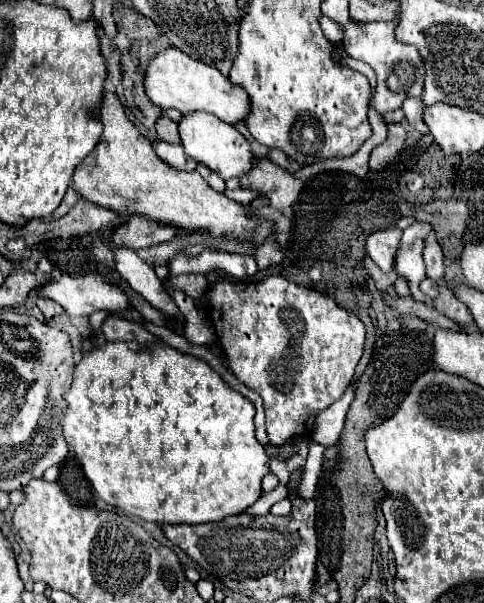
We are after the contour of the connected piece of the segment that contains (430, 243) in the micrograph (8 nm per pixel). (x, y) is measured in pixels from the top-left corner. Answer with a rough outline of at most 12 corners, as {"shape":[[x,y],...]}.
{"shape":[[436,235],[426,237],[426,275],[444,279],[444,255]]}

